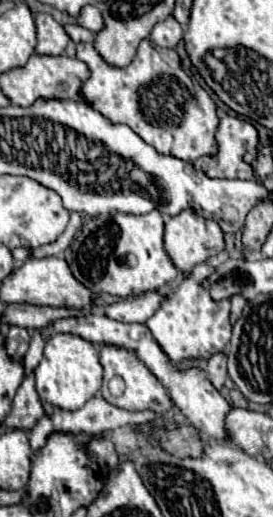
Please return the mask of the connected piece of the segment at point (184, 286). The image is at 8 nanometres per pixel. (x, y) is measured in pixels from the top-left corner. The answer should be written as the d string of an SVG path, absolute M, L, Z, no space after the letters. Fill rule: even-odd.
M201 263L201 265L193 267L191 277L169 287L167 301L145 323L149 327L153 339L157 341L161 351L165 351L165 355L169 357L171 363L179 365L187 359L209 359L209 357L225 351L225 347L231 339L231 321L229 321L231 299L215 301L209 295L209 289L203 285L205 279L213 271L217 271L217 267L213 267L209 263Z

